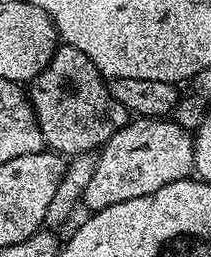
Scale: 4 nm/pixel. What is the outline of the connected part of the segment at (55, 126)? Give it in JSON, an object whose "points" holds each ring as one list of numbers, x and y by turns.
{"points":[[65,43,59,44,55,49,44,71,40,71,40,75,28,82,28,96,40,123,40,131,46,140,46,149,63,155,94,153,101,150,102,146,112,139,112,135,116,135,116,131,126,126,128,120,125,107,110,94,107,78,94,66,92,59,84,55,84,51]]}

